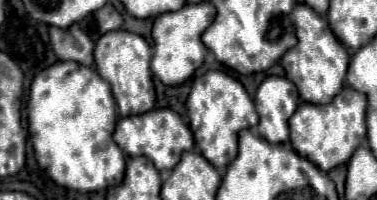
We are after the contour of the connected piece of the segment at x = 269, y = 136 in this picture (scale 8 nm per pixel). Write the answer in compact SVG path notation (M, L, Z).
M269 75L257 89L255 105L259 113L257 131L269 143L283 143L289 139L289 117L299 105L297 87L277 75Z

